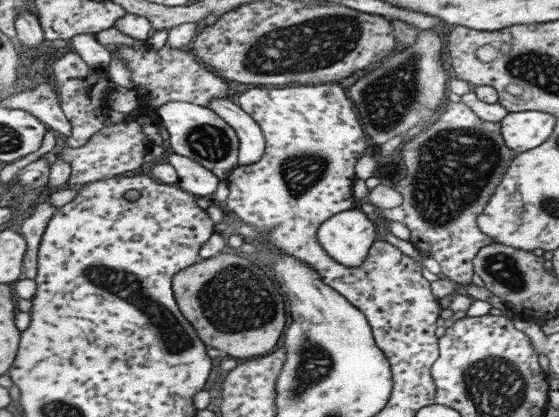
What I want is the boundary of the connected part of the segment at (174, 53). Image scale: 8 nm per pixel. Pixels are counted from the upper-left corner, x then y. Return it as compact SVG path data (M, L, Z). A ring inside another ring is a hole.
M167 42L159 50L146 46L146 51L141 52L137 48L120 44L118 46L120 58L126 62L131 69L132 80L135 87L147 88L147 93L141 96L141 99L147 99L141 107L149 106L155 108L169 102L189 102L195 105L209 107L217 99L223 99L229 94L229 84L223 80L223 77L213 76L207 68L203 68L195 54L191 51L174 49Z

